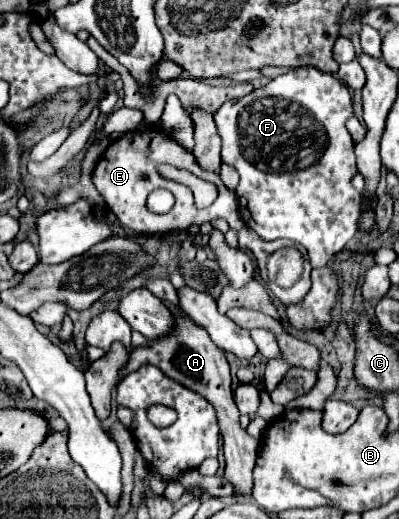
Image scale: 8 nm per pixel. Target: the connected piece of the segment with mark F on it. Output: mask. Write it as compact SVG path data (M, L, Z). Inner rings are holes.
M314 66L288 70L248 96L228 100L214 114L222 138L222 160L240 174L236 196L242 220L264 240L286 238L300 244L308 252L312 268L326 266L328 258L338 254L356 234L362 194L350 186L350 178L356 174L354 140L344 126L350 116L352 96L348 88L332 74Z

